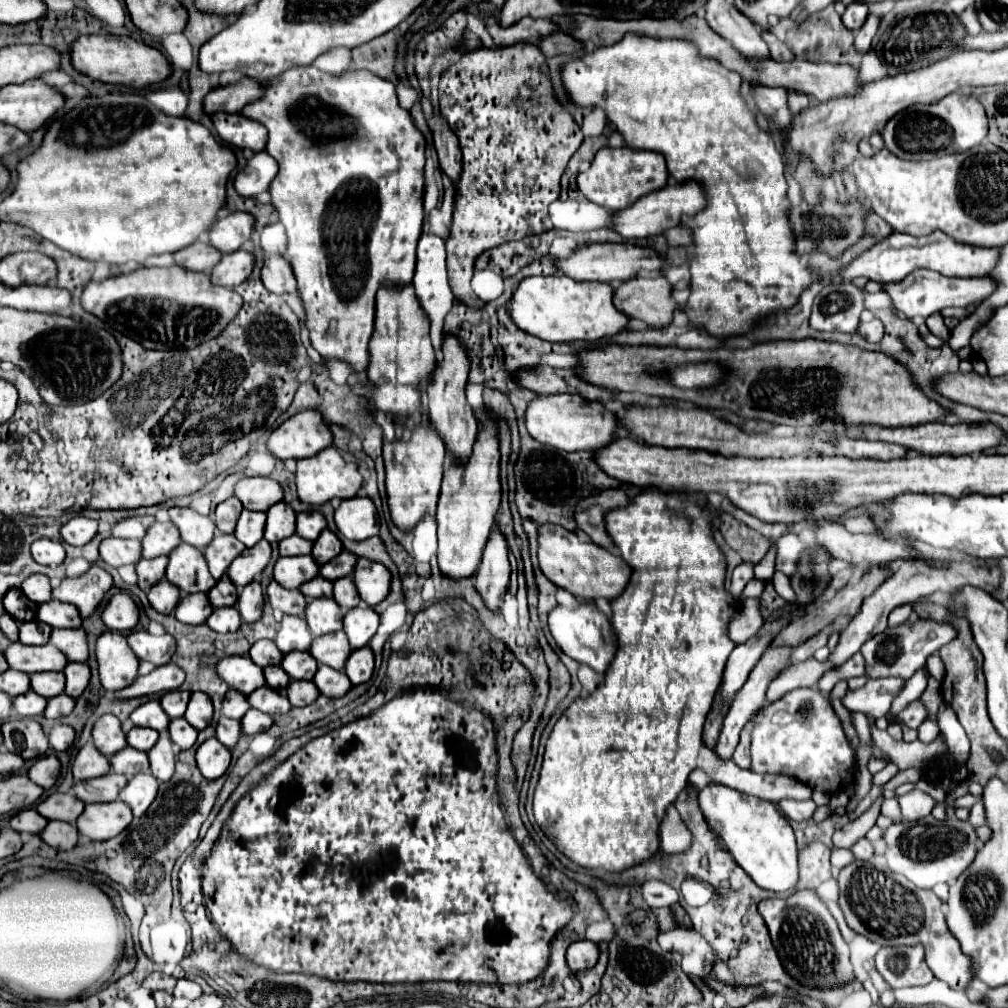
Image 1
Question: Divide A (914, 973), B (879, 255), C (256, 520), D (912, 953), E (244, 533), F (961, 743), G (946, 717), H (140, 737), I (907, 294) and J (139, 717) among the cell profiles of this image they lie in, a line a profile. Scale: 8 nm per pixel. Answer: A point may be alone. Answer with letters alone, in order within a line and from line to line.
A D
B
C E
F G
H
I
J

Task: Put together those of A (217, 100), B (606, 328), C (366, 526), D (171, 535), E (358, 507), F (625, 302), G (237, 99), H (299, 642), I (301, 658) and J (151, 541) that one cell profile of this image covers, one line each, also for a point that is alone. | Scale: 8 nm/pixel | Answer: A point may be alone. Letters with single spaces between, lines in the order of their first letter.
A G
B
C E
D J
F
H
I

